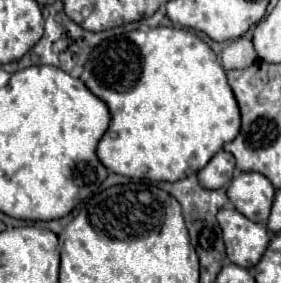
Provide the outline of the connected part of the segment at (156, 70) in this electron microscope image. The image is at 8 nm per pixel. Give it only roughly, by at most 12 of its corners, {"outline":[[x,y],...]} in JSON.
{"outline":[[181,27],[101,41],[81,81],[117,175],[179,181],[233,141],[225,71]]}

